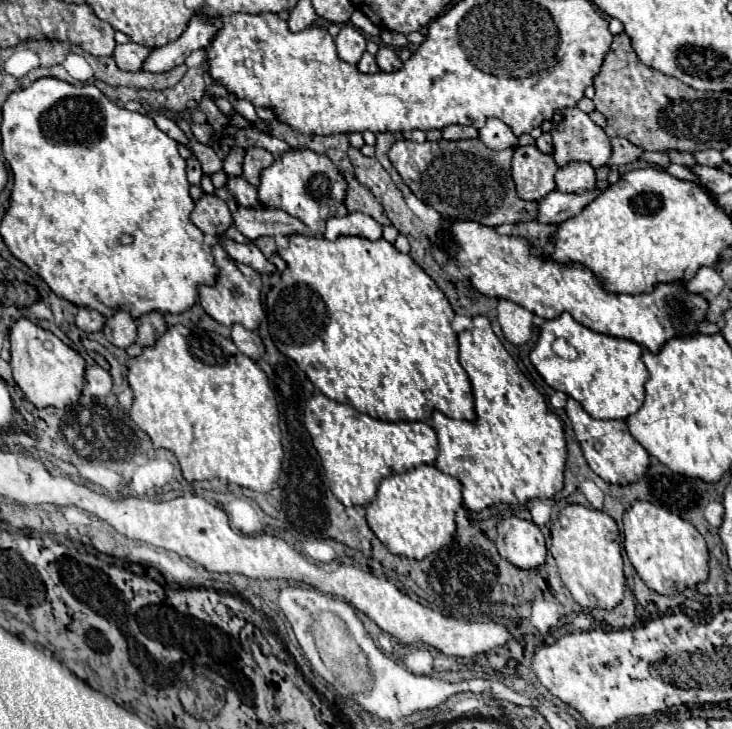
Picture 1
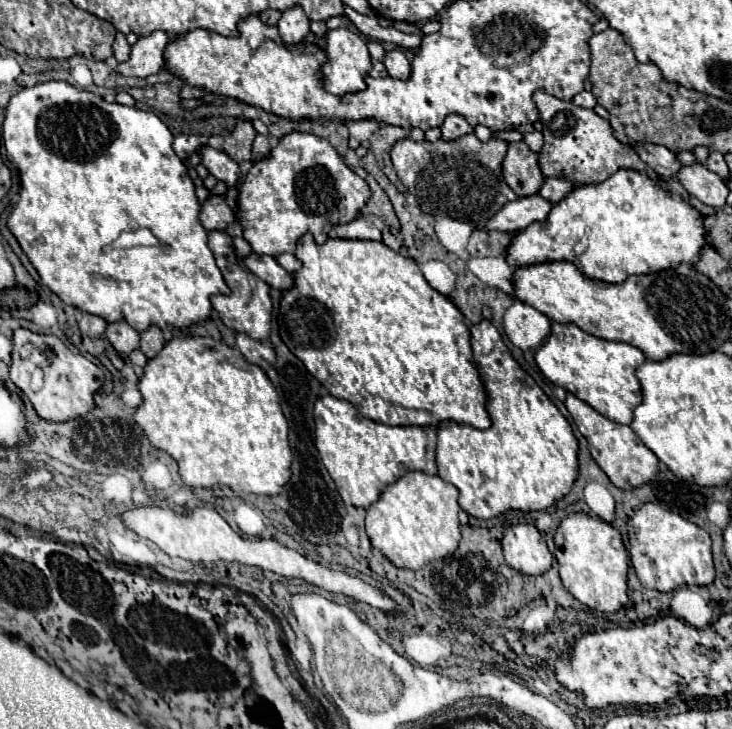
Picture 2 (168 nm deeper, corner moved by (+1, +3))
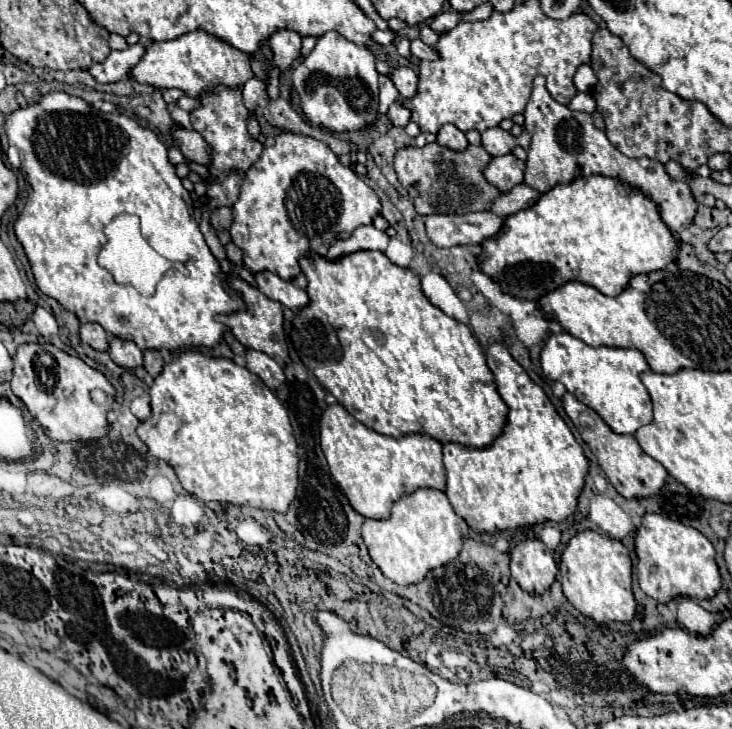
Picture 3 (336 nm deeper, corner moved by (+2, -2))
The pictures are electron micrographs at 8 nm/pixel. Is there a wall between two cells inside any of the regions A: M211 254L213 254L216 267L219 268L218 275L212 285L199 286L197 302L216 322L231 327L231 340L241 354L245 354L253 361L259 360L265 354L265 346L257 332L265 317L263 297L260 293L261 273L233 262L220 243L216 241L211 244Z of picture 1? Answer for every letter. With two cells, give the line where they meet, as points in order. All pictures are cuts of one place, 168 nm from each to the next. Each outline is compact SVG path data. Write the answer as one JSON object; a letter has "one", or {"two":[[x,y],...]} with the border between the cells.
{"A":{"two":[[230,326],[237,322],[249,329],[256,329]]}}

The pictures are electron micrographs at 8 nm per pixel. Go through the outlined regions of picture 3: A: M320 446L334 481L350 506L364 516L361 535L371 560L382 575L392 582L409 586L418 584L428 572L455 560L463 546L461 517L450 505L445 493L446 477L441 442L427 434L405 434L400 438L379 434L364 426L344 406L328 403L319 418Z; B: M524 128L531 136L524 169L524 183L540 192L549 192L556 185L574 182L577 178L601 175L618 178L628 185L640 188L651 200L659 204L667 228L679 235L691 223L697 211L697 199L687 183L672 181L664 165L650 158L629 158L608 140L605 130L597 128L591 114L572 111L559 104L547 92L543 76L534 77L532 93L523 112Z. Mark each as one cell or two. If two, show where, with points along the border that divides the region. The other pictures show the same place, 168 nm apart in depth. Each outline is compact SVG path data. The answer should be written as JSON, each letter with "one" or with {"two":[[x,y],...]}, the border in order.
{"A":{"two":[[444,491],[418,487],[403,494],[391,506],[386,517],[364,519]]},"B":"one"}

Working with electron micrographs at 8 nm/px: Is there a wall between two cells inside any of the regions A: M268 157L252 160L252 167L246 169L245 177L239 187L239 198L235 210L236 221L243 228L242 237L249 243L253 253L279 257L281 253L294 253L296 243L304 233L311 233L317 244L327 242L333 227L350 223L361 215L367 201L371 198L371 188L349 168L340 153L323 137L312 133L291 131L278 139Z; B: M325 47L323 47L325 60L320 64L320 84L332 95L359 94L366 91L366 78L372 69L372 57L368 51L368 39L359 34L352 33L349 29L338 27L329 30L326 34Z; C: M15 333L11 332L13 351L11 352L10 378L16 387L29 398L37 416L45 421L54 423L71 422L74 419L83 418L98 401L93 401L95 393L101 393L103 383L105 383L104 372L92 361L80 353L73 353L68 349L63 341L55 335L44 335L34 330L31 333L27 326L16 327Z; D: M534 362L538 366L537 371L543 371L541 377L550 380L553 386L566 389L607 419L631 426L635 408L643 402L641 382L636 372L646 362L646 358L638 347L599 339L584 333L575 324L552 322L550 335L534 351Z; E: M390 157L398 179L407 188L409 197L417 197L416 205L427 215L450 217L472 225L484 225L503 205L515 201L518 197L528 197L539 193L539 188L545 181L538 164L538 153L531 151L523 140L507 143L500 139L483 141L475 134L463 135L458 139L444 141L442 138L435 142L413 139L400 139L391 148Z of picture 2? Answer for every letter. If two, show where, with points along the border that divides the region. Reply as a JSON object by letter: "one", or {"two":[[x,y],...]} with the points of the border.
{"A":"one","B":"one","C":"one","D":"one","E":{"two":[[508,143],[500,168],[502,179],[517,197]]}}

